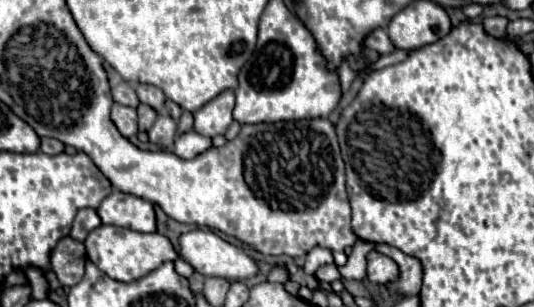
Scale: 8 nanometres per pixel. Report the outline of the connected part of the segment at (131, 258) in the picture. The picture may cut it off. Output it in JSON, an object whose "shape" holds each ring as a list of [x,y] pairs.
{"shape":[[[101,225],[101,227],[93,229],[85,239],[85,247],[87,247],[87,257],[103,273],[107,273],[111,279],[123,281],[123,283],[137,281],[137,279],[145,277],[147,273],[155,271],[165,261],[177,259],[177,253],[167,237],[163,237],[159,233],[139,233],[133,229],[113,227],[113,225]]]}

